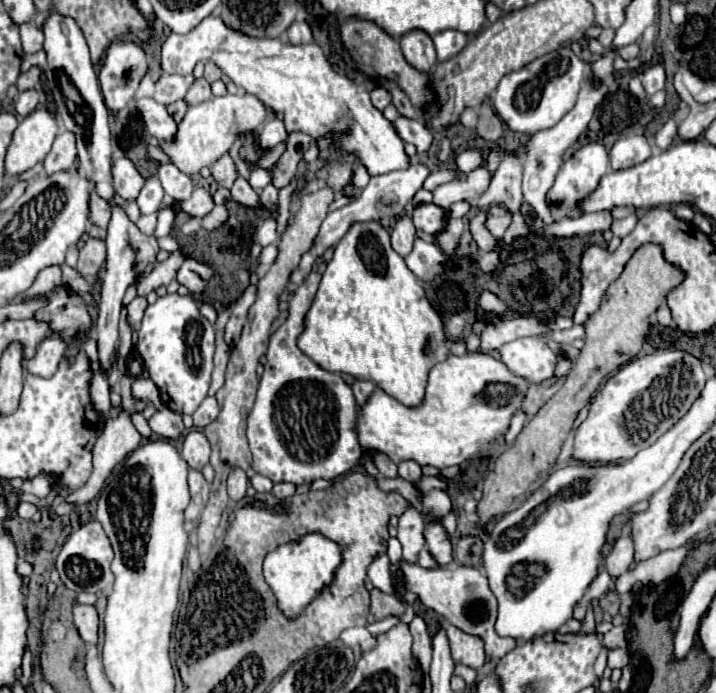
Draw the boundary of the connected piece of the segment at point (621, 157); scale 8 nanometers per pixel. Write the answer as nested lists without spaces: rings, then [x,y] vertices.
[[[645,135],[625,137],[625,139],[619,139],[611,149],[611,167],[629,169],[649,159],[649,155],[651,155],[651,147]]]

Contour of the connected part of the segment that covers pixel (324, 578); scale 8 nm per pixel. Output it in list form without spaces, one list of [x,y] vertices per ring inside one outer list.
[[[307,533],[299,541],[289,541],[269,551],[263,561],[263,575],[271,587],[277,607],[287,619],[299,617],[301,611],[313,601],[323,589],[327,589],[341,565],[341,549],[335,541],[323,537],[321,533]]]

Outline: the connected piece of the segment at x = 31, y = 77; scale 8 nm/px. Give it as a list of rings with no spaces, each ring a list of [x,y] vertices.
[[[31,67],[29,71],[21,73],[19,81],[17,81],[17,89],[19,91],[27,91],[27,89],[33,89],[41,79],[41,69],[39,67]]]

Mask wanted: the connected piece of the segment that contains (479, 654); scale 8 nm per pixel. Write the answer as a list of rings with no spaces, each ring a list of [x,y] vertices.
[[[449,625],[445,629],[449,647],[451,647],[451,657],[455,663],[463,663],[471,669],[481,669],[485,665],[485,651],[483,651],[483,641],[479,637],[467,635],[459,631],[457,627]]]

